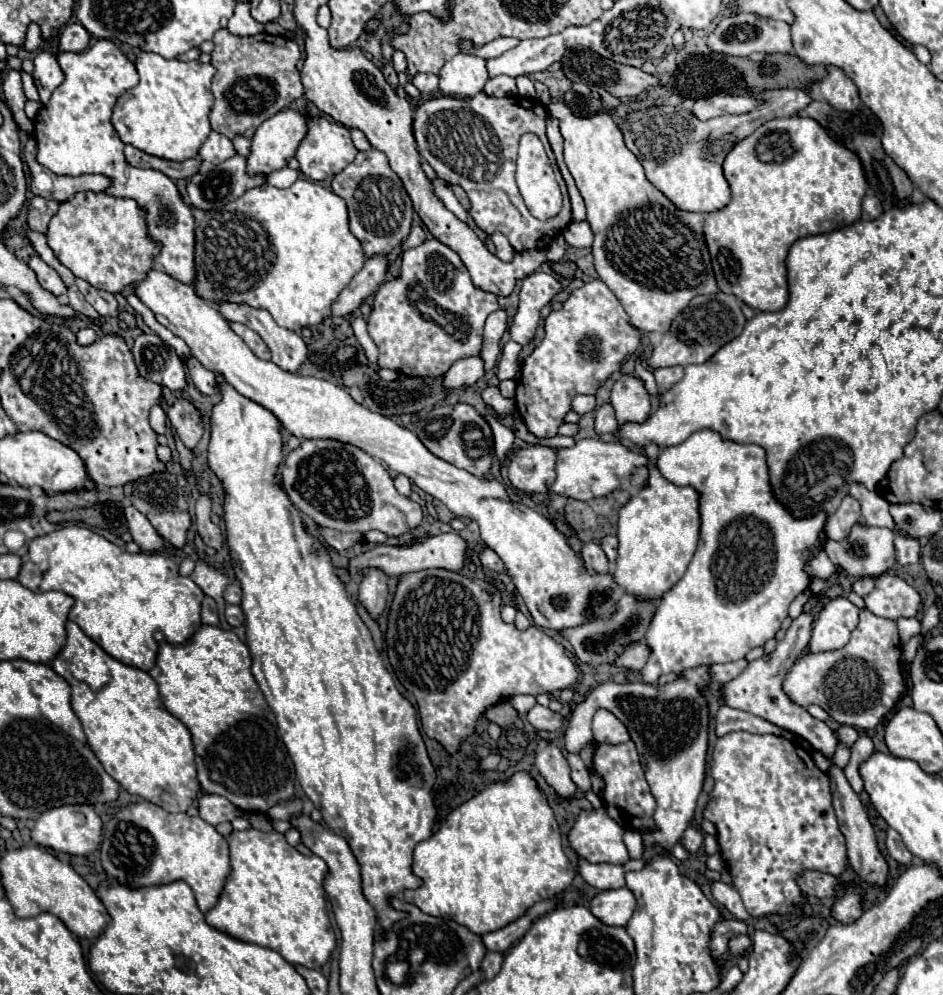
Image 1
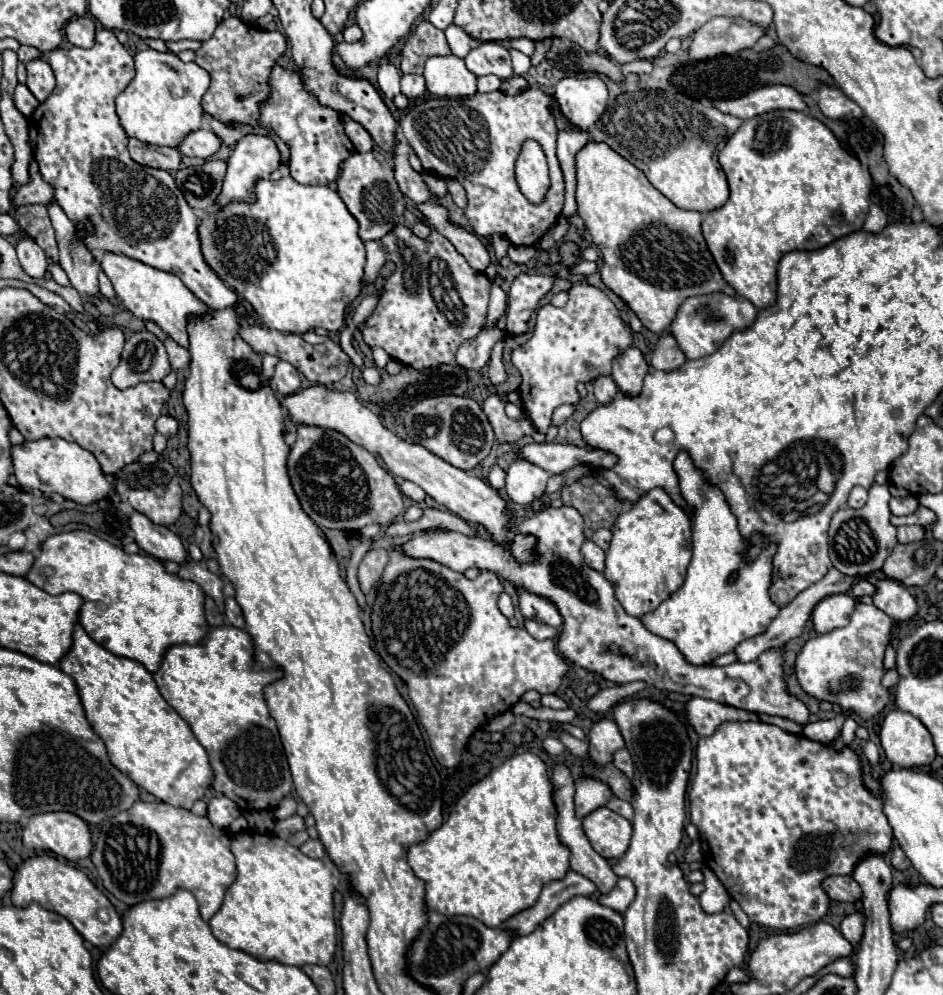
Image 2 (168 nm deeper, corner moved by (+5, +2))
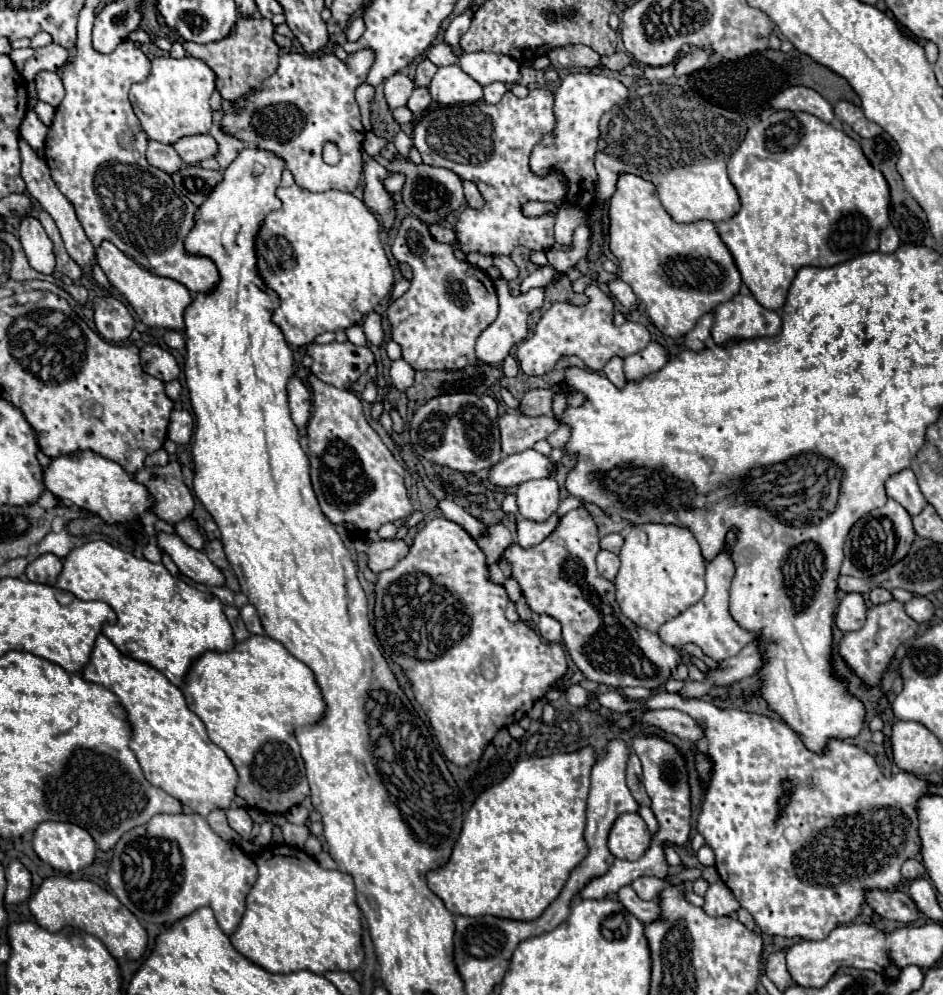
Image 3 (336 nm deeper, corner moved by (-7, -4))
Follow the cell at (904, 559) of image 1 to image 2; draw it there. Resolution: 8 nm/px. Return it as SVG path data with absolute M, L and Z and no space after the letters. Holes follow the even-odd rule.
M898 526L898 540L902 544L910 544L914 540L922 540L926 534L924 526Z

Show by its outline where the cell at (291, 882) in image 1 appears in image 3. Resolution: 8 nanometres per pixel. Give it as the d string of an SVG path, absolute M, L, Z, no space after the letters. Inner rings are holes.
M286 844L266 846L254 858L254 862L258 866L258 878L246 898L246 912L242 916L242 922L230 934L232 946L250 962L268 972L288 974L310 970L316 974L324 974L328 970L356 970L364 960L364 950L360 944L362 914L354 902L354 880L350 878L350 874L340 870L326 870L300 848L292 848Z

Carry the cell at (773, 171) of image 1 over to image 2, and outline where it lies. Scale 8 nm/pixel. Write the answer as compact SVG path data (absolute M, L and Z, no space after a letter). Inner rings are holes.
M772 110L772 112L766 112L766 114L760 114L760 116L754 116L750 120L744 120L742 126L734 132L734 136L728 140L728 144L722 148L722 152L718 154L718 162L728 178L728 184L730 184L730 198L728 202L718 208L718 210L712 210L704 216L702 220L702 234L708 242L708 248L724 276L724 280L746 300L750 300L758 310L762 308L768 308L776 302L776 266L780 262L780 258L786 254L786 252L794 252L794 250L814 250L814 242L816 242L816 250L832 244L834 240L842 238L842 236L848 236L852 232L858 232L862 230L862 224L864 224L864 218L868 214L868 206L870 206L870 188L872 188L872 178L870 178L870 172L866 166L862 166L858 162L858 158L850 156L842 146L840 142L836 140L836 136L830 132L830 128L826 128L820 120L812 118L812 116L806 116L802 112L796 112L796 110Z

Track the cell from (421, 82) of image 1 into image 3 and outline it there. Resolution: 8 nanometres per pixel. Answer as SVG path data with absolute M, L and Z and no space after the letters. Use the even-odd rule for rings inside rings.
M414 88L410 100L408 100L408 108L414 112L414 114L420 114L428 108L428 104L432 102L430 98L430 90L428 88Z

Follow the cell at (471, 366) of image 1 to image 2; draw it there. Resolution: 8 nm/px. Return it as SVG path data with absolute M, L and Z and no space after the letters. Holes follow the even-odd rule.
M496 324L490 328L482 328L476 338L466 340L458 352L456 352L456 362L462 364L466 370L480 370L488 360L494 344L498 340L504 340L506 332L500 330Z

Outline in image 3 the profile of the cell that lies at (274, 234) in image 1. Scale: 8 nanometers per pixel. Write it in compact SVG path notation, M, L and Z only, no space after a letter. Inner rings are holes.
M296 184L278 188L276 196L280 198L282 208L264 218L254 240L256 268L264 284L280 298L280 312L272 316L272 322L282 330L290 346L304 348L322 332L338 332L358 324L390 294L394 274L380 244L380 224L360 198L340 190L312 194Z

